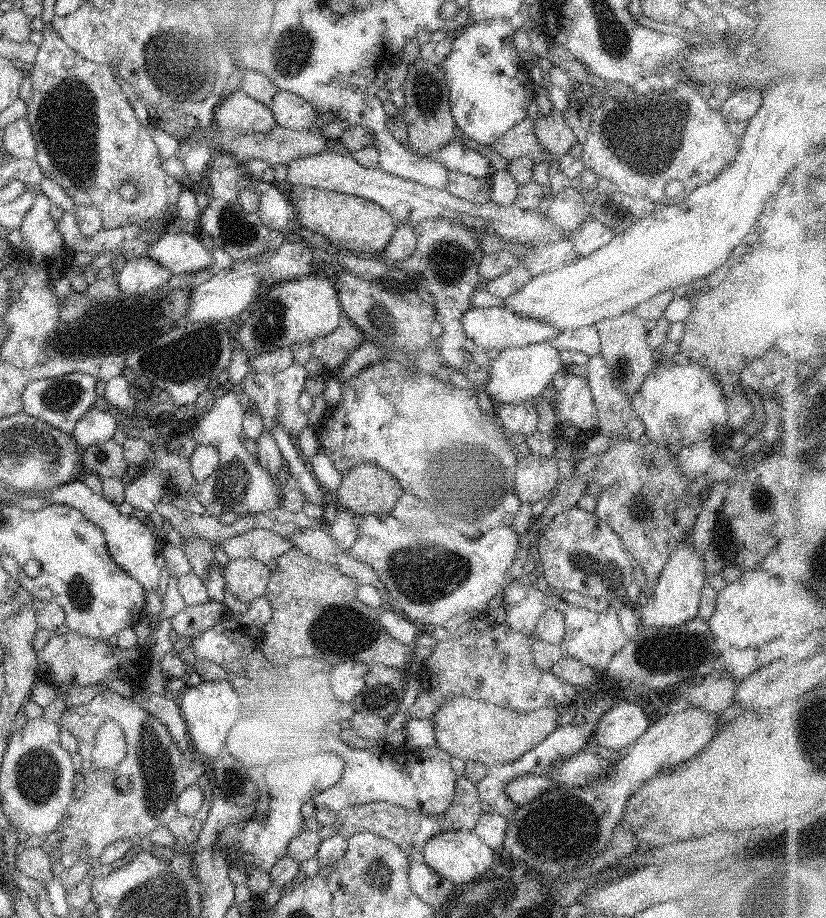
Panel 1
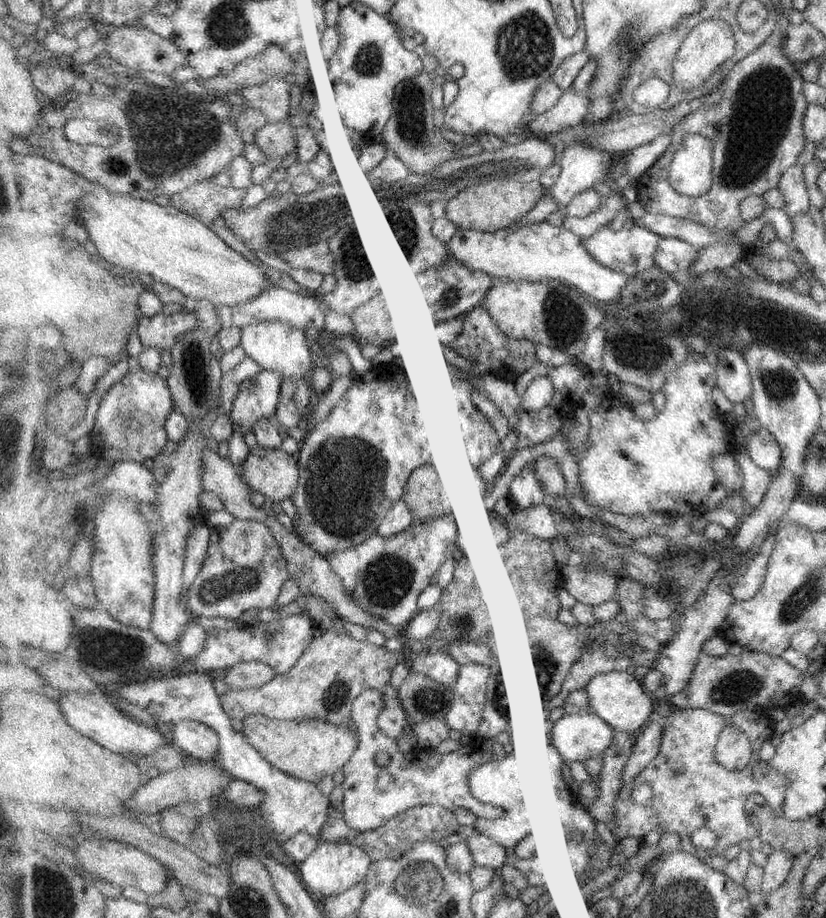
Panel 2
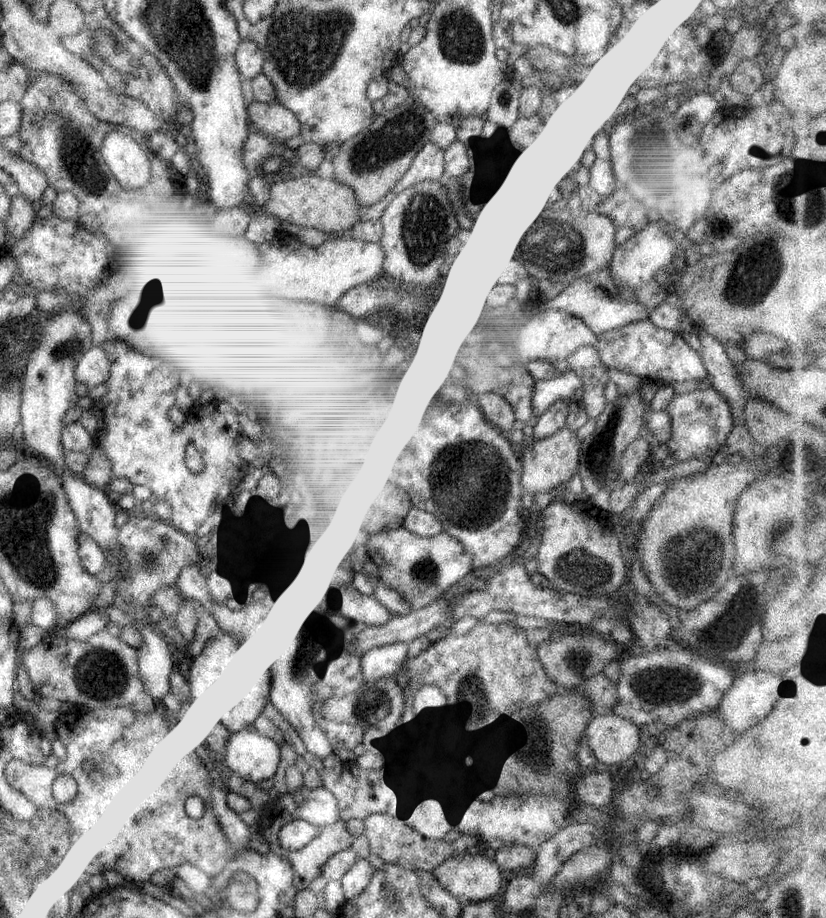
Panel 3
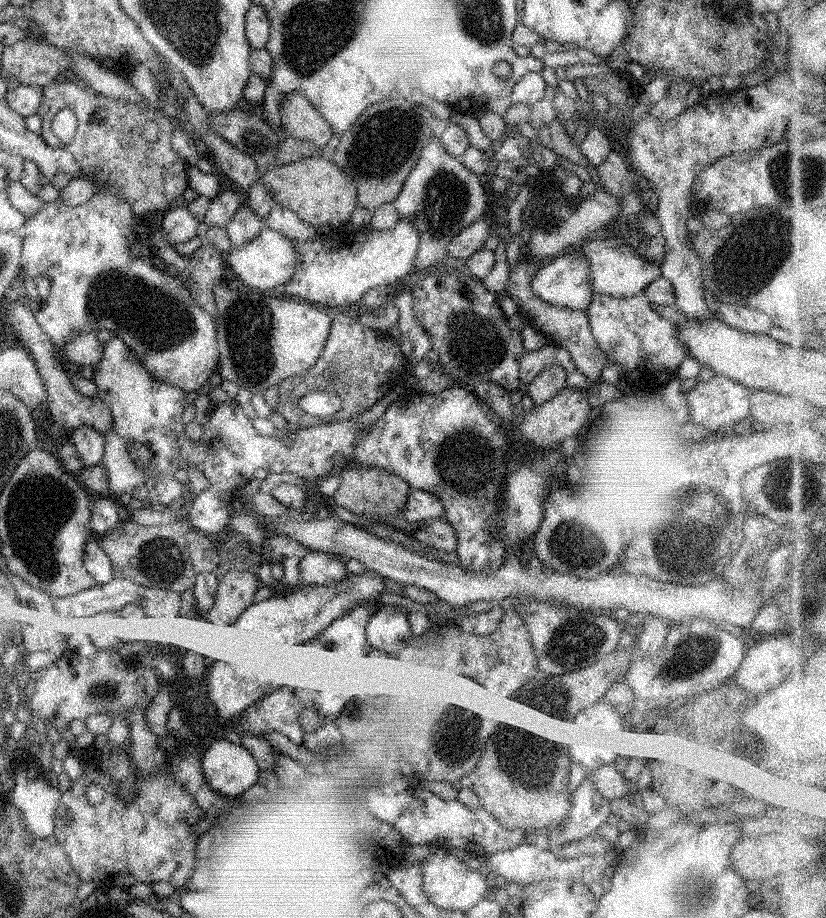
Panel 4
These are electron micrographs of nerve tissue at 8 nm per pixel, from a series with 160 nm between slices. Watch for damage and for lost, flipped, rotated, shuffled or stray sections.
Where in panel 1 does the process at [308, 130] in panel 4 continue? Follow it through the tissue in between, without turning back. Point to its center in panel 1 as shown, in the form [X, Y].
[236, 112]

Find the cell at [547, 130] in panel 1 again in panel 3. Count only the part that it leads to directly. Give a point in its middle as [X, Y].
[528, 133]

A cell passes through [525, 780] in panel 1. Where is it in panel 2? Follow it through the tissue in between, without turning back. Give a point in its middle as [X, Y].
[241, 794]

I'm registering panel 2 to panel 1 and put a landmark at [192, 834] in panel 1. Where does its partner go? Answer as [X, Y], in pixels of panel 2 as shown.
[636, 824]

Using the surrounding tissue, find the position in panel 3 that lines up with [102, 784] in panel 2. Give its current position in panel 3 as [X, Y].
[726, 787]

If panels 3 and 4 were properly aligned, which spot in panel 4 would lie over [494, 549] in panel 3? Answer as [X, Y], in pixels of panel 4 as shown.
[494, 529]

